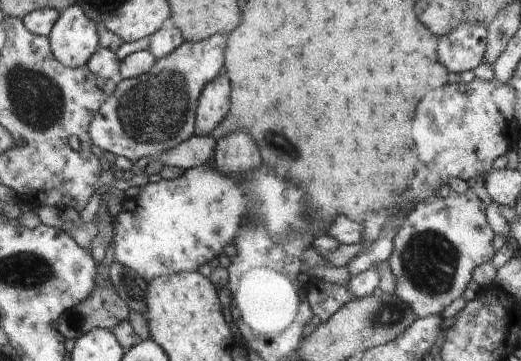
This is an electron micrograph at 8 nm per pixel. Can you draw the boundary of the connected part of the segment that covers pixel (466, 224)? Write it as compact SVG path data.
M471 188L462 194L451 190L445 198L438 194L429 196L408 213L393 238L392 252L387 261L396 281L393 292L411 307L417 319L423 318L423 315L439 316L453 299L463 295L467 283L471 281L473 267L491 263L493 255L493 231L485 219L485 203Z

